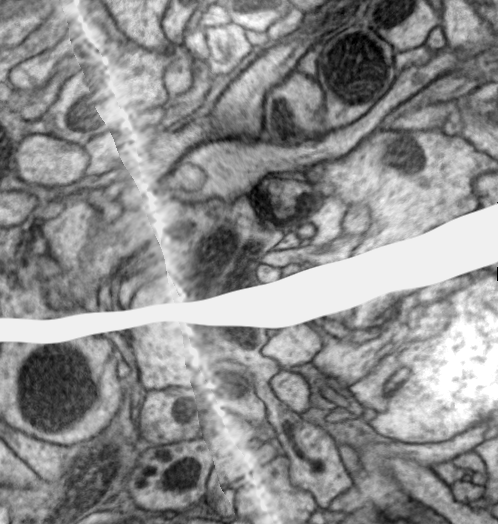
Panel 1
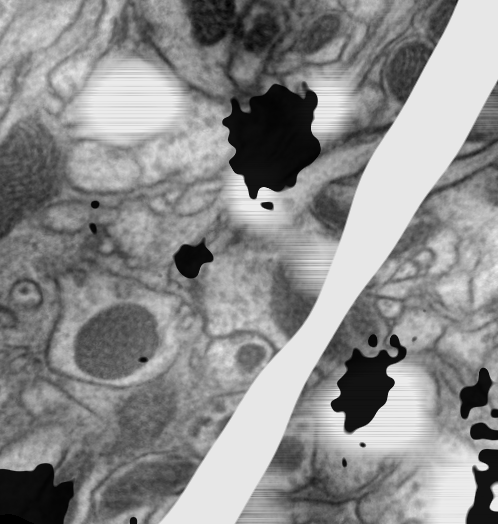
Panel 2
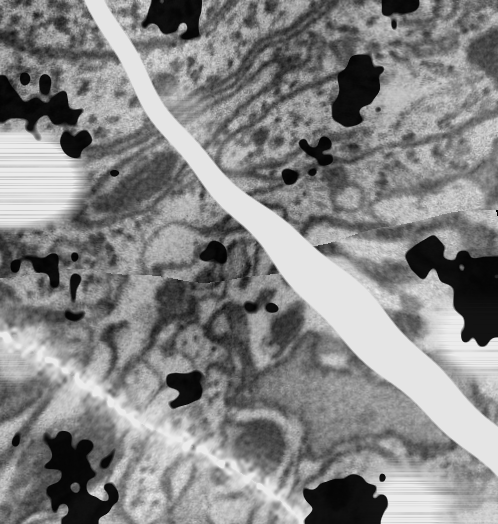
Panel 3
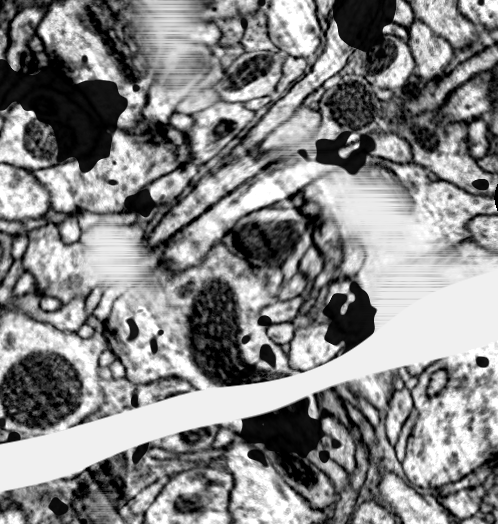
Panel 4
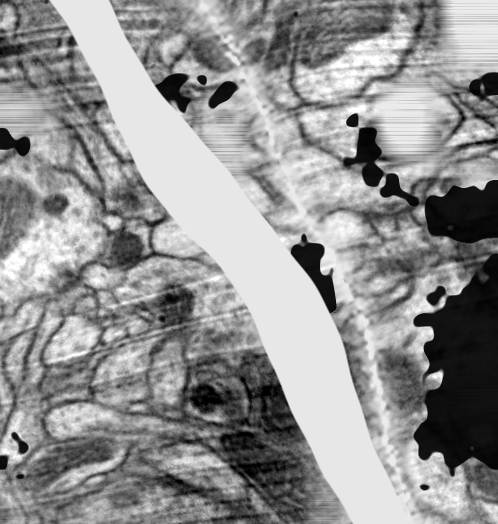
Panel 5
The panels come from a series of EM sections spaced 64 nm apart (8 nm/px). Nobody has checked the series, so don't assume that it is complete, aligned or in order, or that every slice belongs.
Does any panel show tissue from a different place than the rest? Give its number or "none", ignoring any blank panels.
3

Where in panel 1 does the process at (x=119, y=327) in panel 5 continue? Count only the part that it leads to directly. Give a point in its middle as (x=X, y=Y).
(x=270, y=276)

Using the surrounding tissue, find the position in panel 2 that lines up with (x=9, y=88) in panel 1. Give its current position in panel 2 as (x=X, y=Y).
(x=51, y=93)

